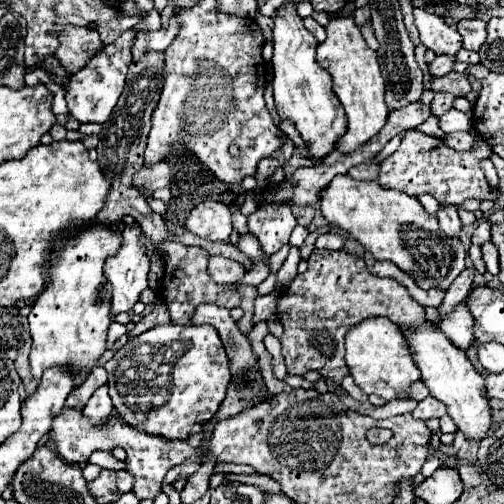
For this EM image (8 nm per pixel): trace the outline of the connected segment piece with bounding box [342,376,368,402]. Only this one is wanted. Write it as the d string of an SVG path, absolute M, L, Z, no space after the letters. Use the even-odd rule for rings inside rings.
M346 376L344 380L342 380L342 388L354 398L354 400L360 400L360 402L364 402L364 400L368 400L368 396L354 384L354 378L352 376Z

